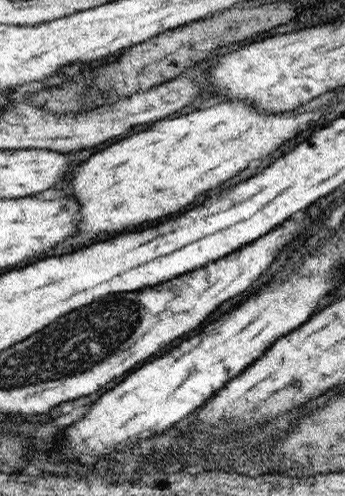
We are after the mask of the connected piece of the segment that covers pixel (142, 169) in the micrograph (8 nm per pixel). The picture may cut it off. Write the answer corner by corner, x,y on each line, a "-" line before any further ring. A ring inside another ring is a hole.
224,101
213,107
162,119
152,130
138,132
118,144
90,156
68,180
66,192
80,202
80,234
110,234
134,228
160,216
178,212
206,190
234,178
254,160
278,152
288,140
308,130
308,124
324,116
322,108
298,108
297,112
272,114
257,110
254,102

